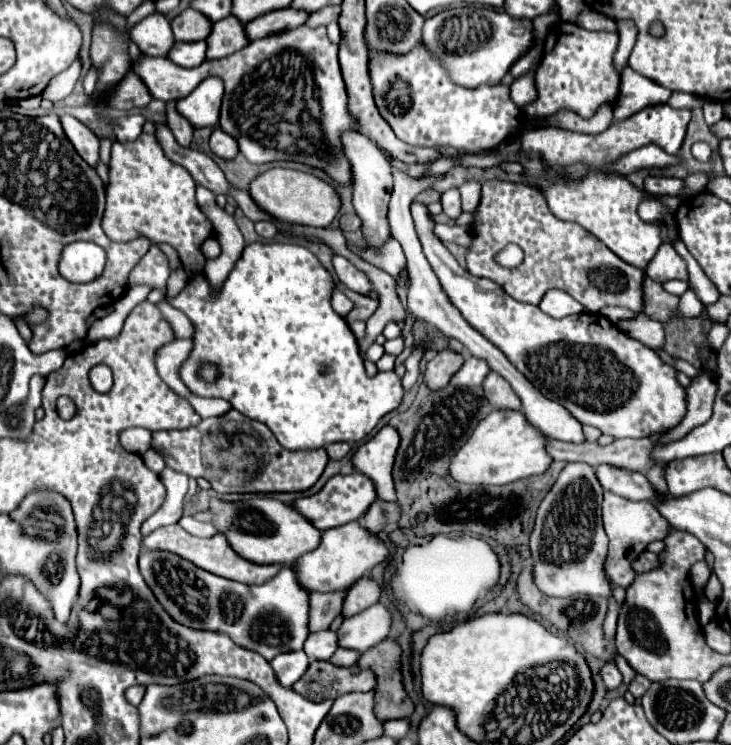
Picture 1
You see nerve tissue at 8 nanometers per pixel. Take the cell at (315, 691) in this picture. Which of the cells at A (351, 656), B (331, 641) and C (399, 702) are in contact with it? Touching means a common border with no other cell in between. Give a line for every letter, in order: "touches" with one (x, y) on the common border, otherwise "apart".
A: touches (340, 665)
B: touches (320, 660)
C: touches (371, 671)

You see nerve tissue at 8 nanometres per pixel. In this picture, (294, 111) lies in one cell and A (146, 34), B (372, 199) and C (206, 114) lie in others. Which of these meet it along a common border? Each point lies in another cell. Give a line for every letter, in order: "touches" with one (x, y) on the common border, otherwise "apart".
A: touches (154, 55)
B: touches (345, 155)
C: touches (202, 81)

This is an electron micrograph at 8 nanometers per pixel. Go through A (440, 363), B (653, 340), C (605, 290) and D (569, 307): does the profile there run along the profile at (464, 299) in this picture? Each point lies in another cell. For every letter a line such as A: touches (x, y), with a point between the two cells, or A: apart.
A: apart
B: touches (633, 337)
C: touches (500, 286)
D: touches (556, 317)

